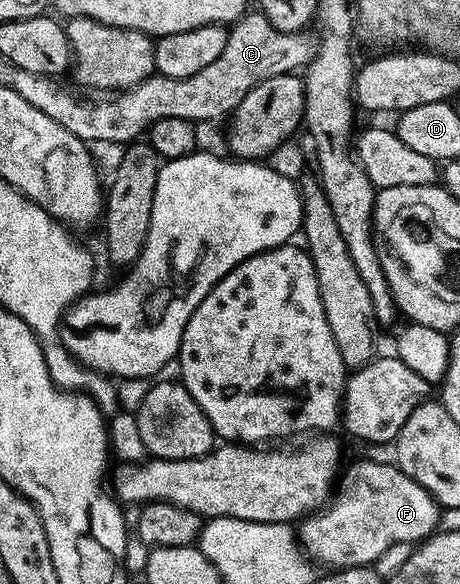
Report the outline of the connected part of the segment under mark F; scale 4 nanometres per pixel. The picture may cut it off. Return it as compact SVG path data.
M356 462L346 470L327 505L305 517L298 526L303 549L317 563L328 566L324 568L372 566L390 544L419 544L437 533L442 507L422 484L403 474L399 466Z

